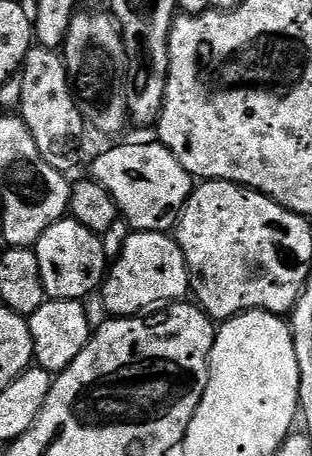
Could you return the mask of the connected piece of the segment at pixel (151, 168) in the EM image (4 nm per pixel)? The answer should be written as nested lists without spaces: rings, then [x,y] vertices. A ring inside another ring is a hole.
[[[117,145],[101,153],[93,161],[92,180],[97,181],[115,199],[118,214],[130,230],[143,233],[164,233],[176,226],[189,194],[195,188],[195,178],[175,159],[167,146]]]

